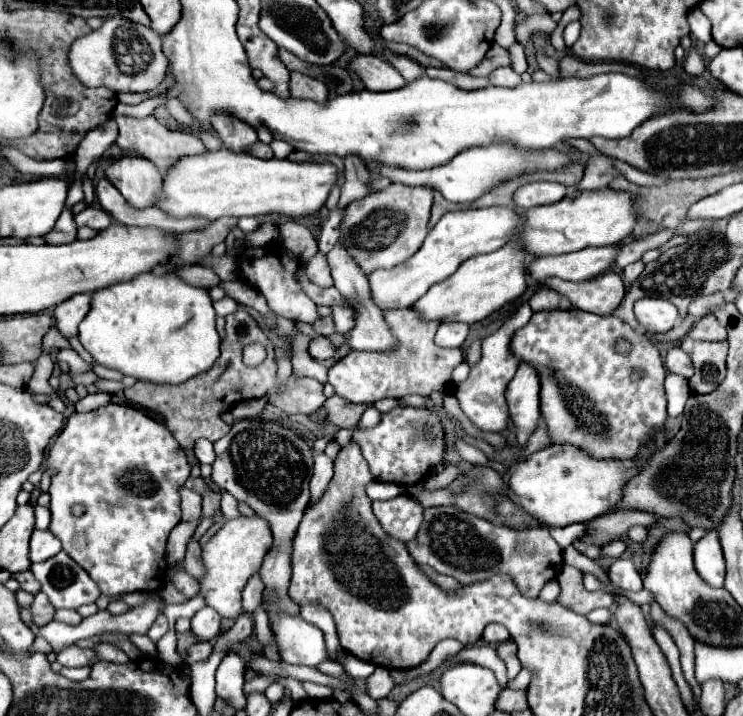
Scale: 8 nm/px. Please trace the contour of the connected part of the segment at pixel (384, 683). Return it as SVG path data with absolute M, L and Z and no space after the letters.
M377 667L375 673L365 679L365 685L367 685L367 693L369 693L373 699L383 699L383 697L387 697L389 691L395 687L395 681L389 677L389 671L387 671L387 669Z

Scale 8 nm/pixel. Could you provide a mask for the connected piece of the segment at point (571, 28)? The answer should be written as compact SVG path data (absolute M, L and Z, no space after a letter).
M575 21L575 23L569 23L567 27L565 27L565 45L567 45L567 49L579 39L579 29L581 29L581 25L579 25L579 21Z

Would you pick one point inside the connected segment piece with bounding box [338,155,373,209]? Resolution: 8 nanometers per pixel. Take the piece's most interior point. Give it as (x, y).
(357, 178)

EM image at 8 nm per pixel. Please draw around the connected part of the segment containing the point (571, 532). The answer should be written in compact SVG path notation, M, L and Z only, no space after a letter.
M573 523L573 525L565 525L565 527L547 527L551 537L565 549L569 547L573 541L581 539L587 535L587 525L585 523Z

